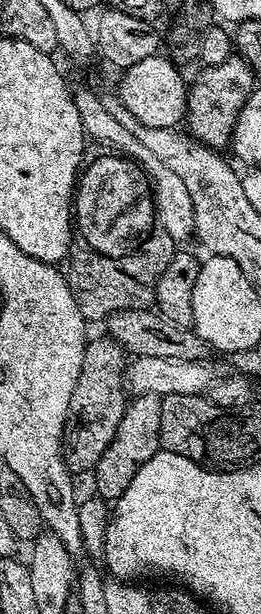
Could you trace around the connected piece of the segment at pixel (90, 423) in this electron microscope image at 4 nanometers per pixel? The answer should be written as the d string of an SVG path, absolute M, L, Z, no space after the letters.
M111 337L88 341L63 430L63 461L73 474L90 473L117 432L127 405L126 365L123 348Z

